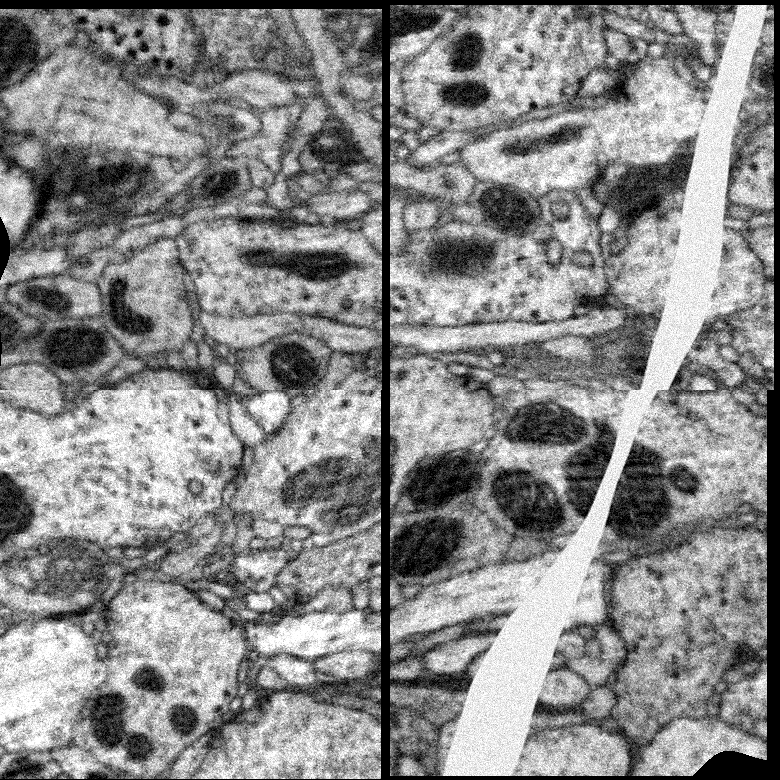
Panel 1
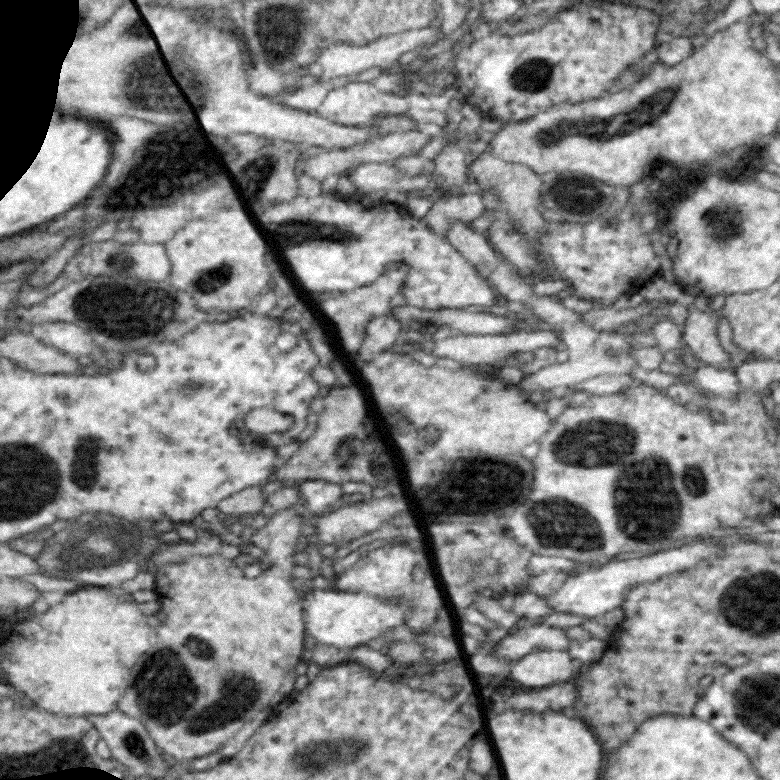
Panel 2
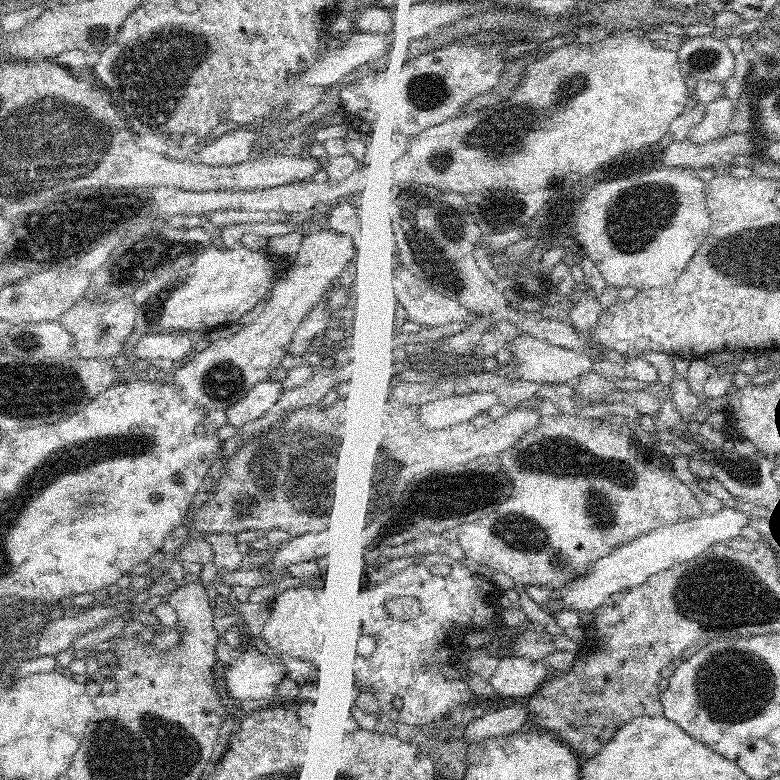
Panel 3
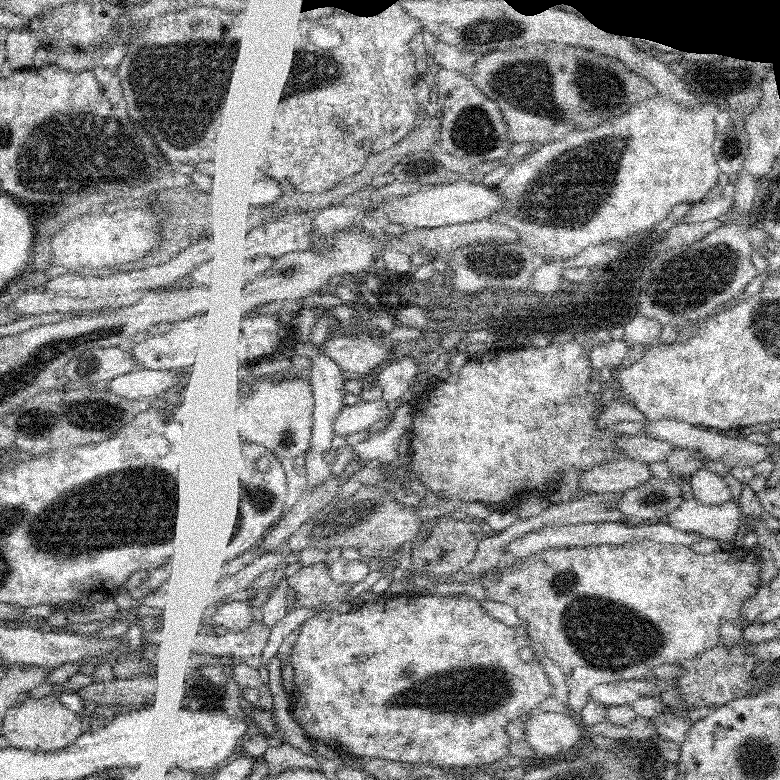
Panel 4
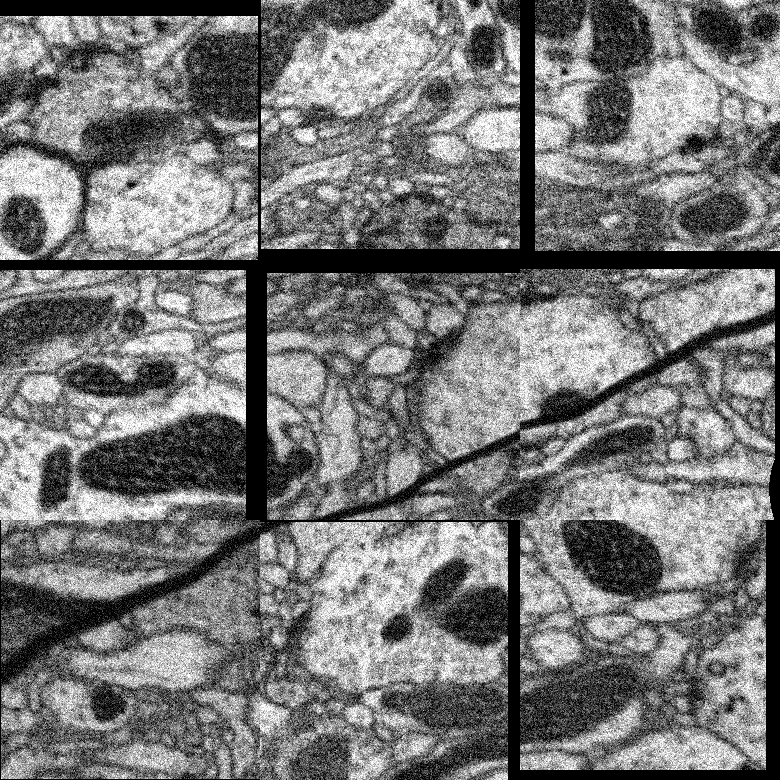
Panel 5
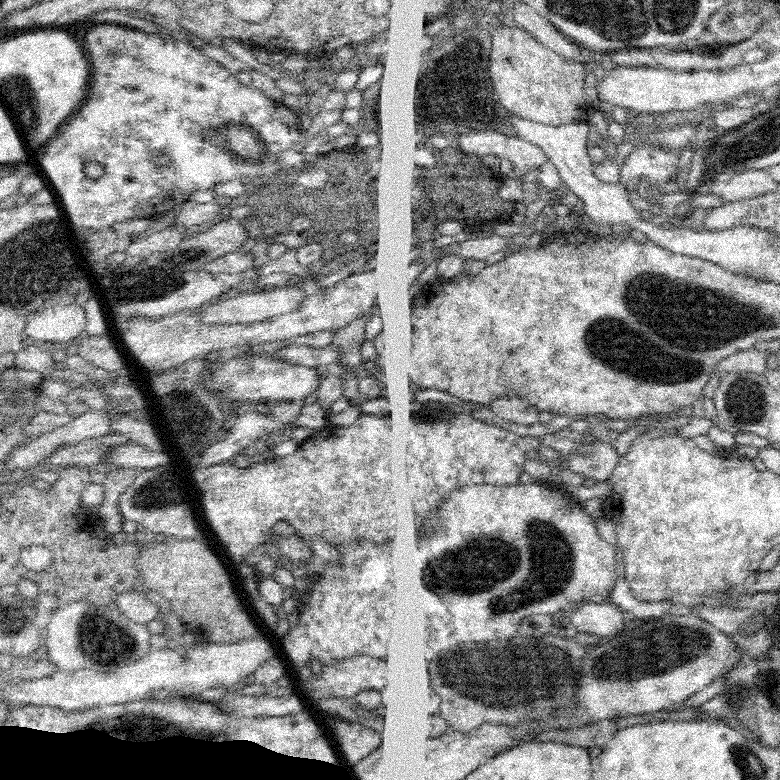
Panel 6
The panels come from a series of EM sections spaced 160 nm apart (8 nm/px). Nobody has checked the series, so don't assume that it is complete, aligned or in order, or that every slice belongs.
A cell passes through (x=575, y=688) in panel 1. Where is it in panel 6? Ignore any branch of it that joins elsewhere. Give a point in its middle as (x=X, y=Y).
(x=602, y=620)

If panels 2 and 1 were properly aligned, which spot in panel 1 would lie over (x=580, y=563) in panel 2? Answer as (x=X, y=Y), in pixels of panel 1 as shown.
(x=546, y=544)

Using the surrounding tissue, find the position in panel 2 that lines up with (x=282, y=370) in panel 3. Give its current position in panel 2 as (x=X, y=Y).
(x=369, y=340)

